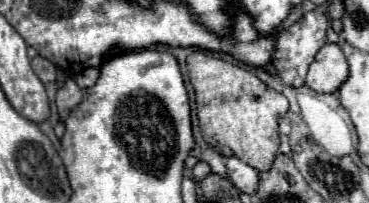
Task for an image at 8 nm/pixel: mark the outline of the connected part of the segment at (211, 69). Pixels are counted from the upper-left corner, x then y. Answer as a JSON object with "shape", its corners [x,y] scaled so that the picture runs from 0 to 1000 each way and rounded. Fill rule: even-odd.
{"shape":[[[523,256],[507,286],[507,345],[528,433],[550,680],[604,768],[642,768],[702,847],[729,837],[756,729],[751,591],[783,542],[778,483],[707,404],[686,355],[550,256]]]}

